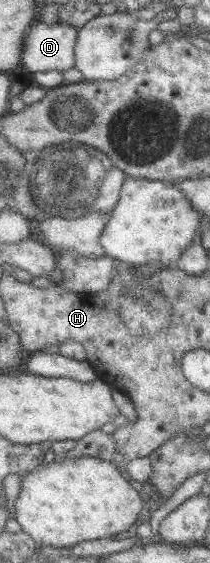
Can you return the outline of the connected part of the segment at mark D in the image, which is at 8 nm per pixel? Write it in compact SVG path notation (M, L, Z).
M37 20L25 33L21 63L29 72L66 71L74 68L74 44L78 27L64 24L62 21L54 25L46 25Z

